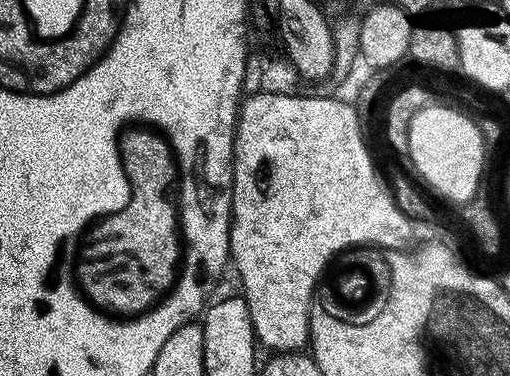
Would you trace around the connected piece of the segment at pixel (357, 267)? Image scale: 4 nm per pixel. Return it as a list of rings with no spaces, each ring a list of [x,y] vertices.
[[[359,247],[344,252],[327,266],[317,286],[317,301],[331,309],[341,323],[369,323],[381,315],[390,290],[391,272],[386,256],[378,248]]]

